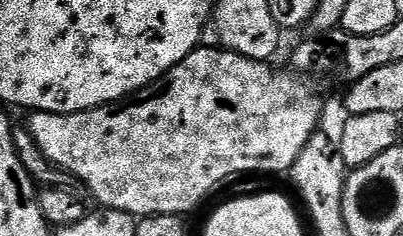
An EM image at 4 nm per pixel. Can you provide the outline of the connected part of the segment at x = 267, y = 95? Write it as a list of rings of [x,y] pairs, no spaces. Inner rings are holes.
[[[201,46],[192,50],[185,59],[175,68],[171,68],[159,80],[150,86],[143,87],[136,94],[121,99],[120,102],[108,102],[106,106],[96,106],[83,112],[74,114],[52,114],[42,110],[30,113],[27,129],[35,140],[35,144],[43,152],[48,162],[52,162],[58,170],[64,170],[80,182],[86,191],[93,193],[93,198],[104,209],[122,210],[136,216],[138,219],[150,218],[153,214],[188,215],[188,210],[193,210],[213,189],[217,182],[229,178],[232,174],[277,174],[280,170],[292,171],[299,152],[303,152],[303,144],[311,140],[311,136],[318,133],[321,122],[321,98],[312,86],[308,77],[288,69],[276,70],[269,62],[256,62],[247,56],[239,56],[230,50],[216,50],[214,46]]]

